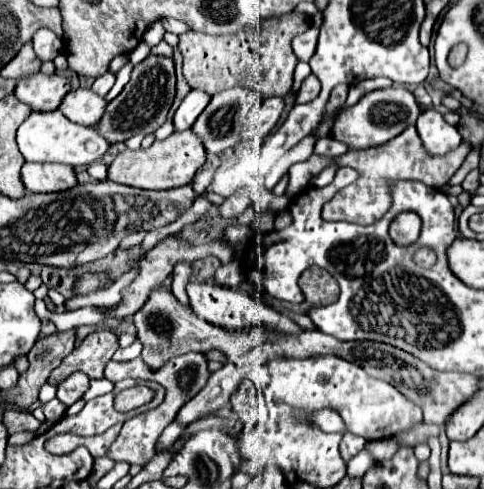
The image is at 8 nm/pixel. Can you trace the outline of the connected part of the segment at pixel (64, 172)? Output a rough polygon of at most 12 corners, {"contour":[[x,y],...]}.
{"contour":[[26,162],[28,192],[62,192],[76,186],[72,166]]}

